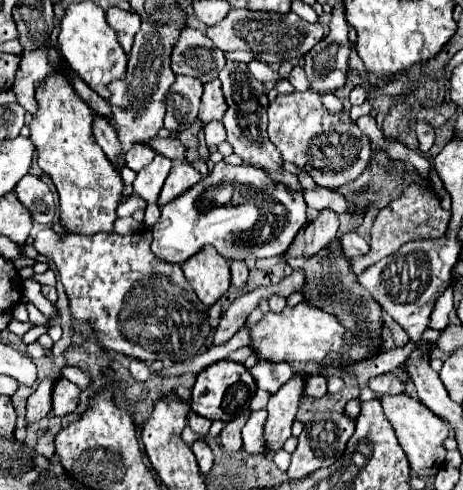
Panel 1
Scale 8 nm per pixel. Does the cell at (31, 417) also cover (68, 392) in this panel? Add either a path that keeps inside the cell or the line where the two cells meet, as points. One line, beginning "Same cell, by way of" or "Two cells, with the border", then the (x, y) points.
Two cells, with the border (50, 417), (52, 408), (51, 396), (53, 394), (53, 386), (56, 384), (57, 380), (61, 376)

